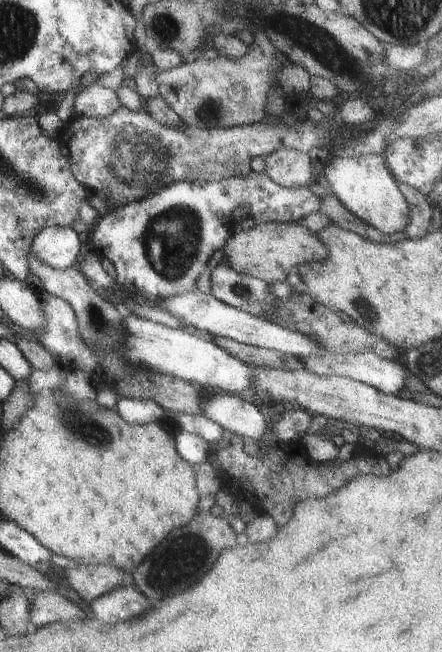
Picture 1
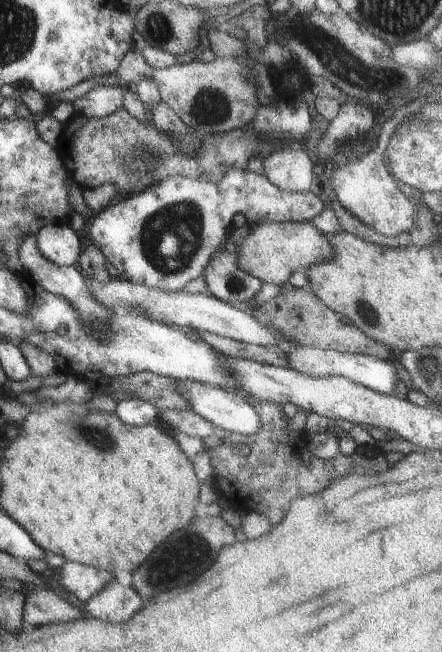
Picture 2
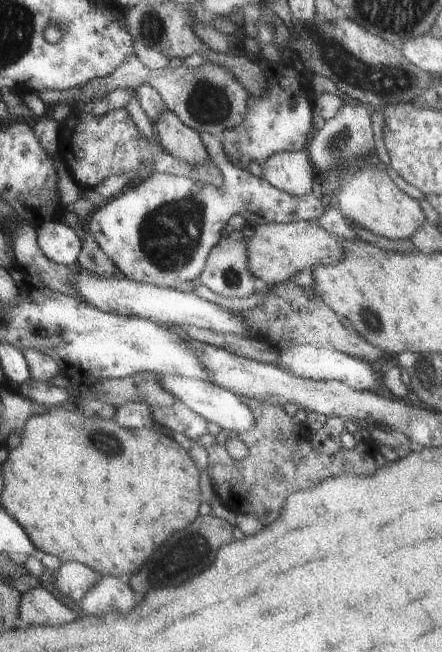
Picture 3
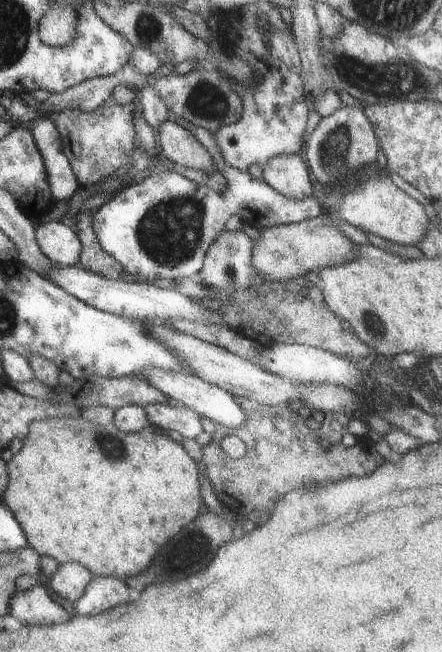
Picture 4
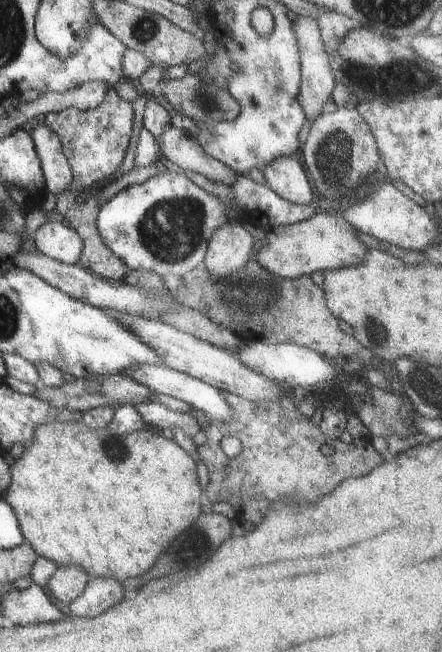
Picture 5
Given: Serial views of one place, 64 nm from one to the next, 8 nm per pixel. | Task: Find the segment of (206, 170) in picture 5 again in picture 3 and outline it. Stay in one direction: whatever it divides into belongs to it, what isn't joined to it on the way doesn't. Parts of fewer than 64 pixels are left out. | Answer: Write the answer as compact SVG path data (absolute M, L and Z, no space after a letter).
M165 110L161 118L155 122L155 130L167 152L195 166L203 166L211 152L203 140L203 134L191 126L187 126L173 110Z

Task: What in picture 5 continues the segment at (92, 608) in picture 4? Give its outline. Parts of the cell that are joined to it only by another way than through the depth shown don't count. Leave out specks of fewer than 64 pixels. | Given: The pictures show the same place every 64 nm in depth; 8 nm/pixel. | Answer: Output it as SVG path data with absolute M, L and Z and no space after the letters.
M91 578L87 590L69 604L71 612L77 616L99 616L117 602L125 598L125 588L121 580L115 578Z

